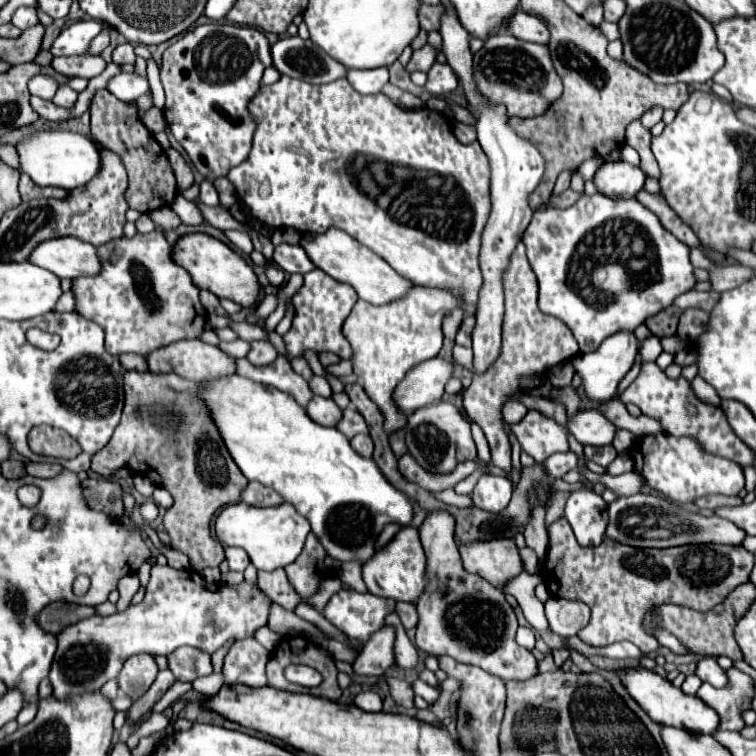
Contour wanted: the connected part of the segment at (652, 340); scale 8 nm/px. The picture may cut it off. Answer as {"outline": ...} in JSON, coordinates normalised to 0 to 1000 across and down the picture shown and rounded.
{"outline":[[[858,444],[853,452],[851,452],[851,458],[848,458],[848,474],[851,474],[851,479],[856,479],[856,476],[869,476],[869,471],[874,468],[874,450],[869,447],[869,444]]]}

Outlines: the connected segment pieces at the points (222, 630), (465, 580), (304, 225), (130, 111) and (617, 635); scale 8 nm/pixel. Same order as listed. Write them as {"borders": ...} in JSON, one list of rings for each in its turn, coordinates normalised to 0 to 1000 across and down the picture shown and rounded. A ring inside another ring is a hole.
{"borders":[[[[202,749],[189,796],[149,815],[112,817],[75,841],[78,854],[65,889],[70,921],[89,926],[112,915],[128,915],[142,899],[155,897],[163,876],[176,865],[226,865],[237,854],[255,854],[282,865],[303,847],[332,844],[340,831],[353,828],[356,804],[358,794],[343,772],[321,767],[313,775],[274,775],[258,754]]],[[[591,675],[565,680],[554,698],[565,735],[567,775],[552,796],[554,825],[549,852],[570,868],[597,868],[604,876],[634,881],[665,899],[700,899],[710,892],[708,868],[681,849],[684,817],[668,786],[631,759],[618,759],[602,720],[602,685]]],[[[372,101],[364,111],[348,114],[337,124],[337,130],[329,135],[329,151],[335,151],[337,164],[340,164],[337,180],[335,180],[335,196],[324,214],[303,225],[303,241],[308,243],[311,257],[329,275],[337,291],[343,291],[345,296],[356,302],[385,299],[396,307],[409,307],[409,310],[425,310],[425,307],[433,307],[433,302],[456,304],[470,317],[475,317],[478,323],[491,328],[496,336],[509,341],[515,352],[533,368],[541,368],[544,373],[557,376],[557,378],[594,384],[610,397],[610,407],[615,410],[615,415],[626,415],[626,402],[634,399],[634,381],[639,378],[639,362],[634,354],[636,307],[642,302],[642,294],[647,288],[647,275],[649,275],[647,272],[647,214],[634,188],[610,190],[594,172],[594,161],[589,159],[589,153],[583,153],[581,148],[567,146],[567,143],[533,146],[525,138],[520,138],[509,124],[480,127],[464,116],[459,103],[448,103],[438,111],[417,114],[401,106]]],[[[128,119],[126,127],[120,130],[118,148],[120,148],[120,175],[134,175],[134,188],[152,204],[163,206],[163,217],[171,230],[171,249],[165,257],[171,275],[184,280],[200,280],[218,270],[226,272],[234,257],[231,233],[224,222],[224,212],[213,209],[216,196],[208,190],[202,177],[194,175],[179,143],[155,132],[144,119]],[[216,259],[221,259],[221,265]]],[[[747,685],[726,698],[726,730],[716,762],[734,791],[769,794],[782,804],[779,825],[763,839],[782,854],[832,847],[853,865],[872,860],[872,849],[851,829],[851,812],[866,799],[898,799],[938,810],[972,775],[985,772],[996,754],[996,733],[983,722],[911,720],[893,725],[837,725],[800,712],[792,722],[766,722]]]]}

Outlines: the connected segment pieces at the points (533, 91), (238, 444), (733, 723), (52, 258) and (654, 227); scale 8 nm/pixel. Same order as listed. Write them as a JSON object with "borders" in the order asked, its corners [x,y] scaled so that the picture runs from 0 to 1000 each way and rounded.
{"borders":[[[[676,45],[649,48],[634,69],[626,71],[628,106],[634,119],[649,132],[671,140],[673,153],[705,156],[718,151],[726,138],[739,130],[745,114],[734,98],[726,63],[718,58],[692,56]]],[[[308,495],[300,500],[274,505],[271,516],[266,519],[266,526],[274,529],[274,537],[279,540],[279,548],[303,593],[303,601],[308,603],[311,614],[324,627],[324,632],[340,635],[348,643],[361,646],[377,664],[388,667],[396,675],[396,680],[401,680],[409,688],[414,706],[438,738],[448,743],[475,741],[478,746],[483,746],[496,733],[496,714],[512,693],[544,693],[546,667],[530,648],[512,638],[496,608],[478,603],[464,590],[462,579],[451,574],[446,566],[433,566],[414,558],[406,550],[403,540],[398,540],[382,521]]],[[[976,885],[962,886],[963,906],[951,913],[940,905],[930,905],[922,921],[940,934],[954,952],[954,966],[980,966],[985,962],[983,939],[995,938],[996,899]]],[[[99,312],[60,317],[44,331],[38,347],[62,354],[78,368],[128,365],[136,354],[136,344],[128,336],[128,325],[110,320]]],[[[790,254],[784,259],[771,257],[771,262],[753,275],[726,272],[710,278],[692,310],[692,323],[697,325],[697,341],[713,370],[713,407],[753,431],[769,466],[790,463],[800,447],[816,439],[837,439],[853,421],[888,405],[893,392],[919,378],[911,328],[882,307],[872,288],[840,262],[808,265]]]]}

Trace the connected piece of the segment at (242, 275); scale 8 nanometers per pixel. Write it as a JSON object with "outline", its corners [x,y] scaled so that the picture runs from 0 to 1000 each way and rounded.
{"outline":[[[247,310],[239,312],[229,328],[229,344],[250,357],[255,373],[266,384],[282,386],[287,394],[300,394],[313,399],[319,407],[335,407],[340,402],[340,392],[345,386],[345,376],[335,354],[300,323],[276,312],[276,310]]]}

